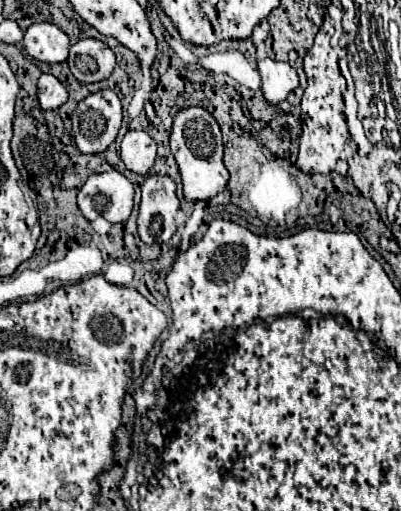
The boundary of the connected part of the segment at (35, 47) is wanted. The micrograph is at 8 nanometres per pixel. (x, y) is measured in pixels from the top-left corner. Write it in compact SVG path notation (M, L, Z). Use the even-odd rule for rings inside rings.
M33 23L23 37L25 51L43 63L61 63L67 59L71 41L53 23Z

